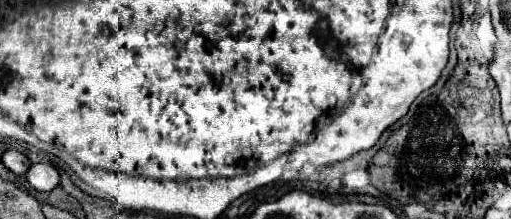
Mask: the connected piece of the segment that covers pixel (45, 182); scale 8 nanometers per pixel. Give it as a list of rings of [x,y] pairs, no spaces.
[[[36,163],[28,169],[26,173],[28,183],[36,189],[36,191],[52,191],[54,187],[58,187],[60,183],[60,173],[56,171],[56,167],[46,165],[46,163]]]

